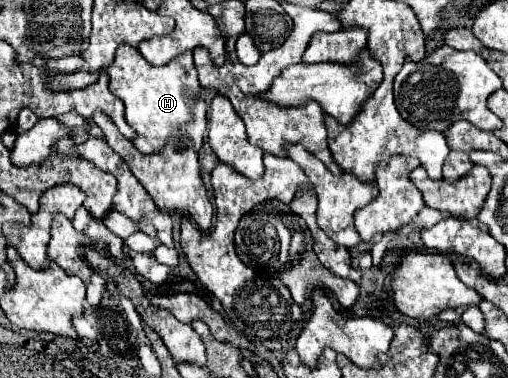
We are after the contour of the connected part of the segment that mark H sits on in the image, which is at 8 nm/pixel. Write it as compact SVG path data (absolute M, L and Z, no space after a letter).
M119 46L115 54L115 62L107 68L109 72L109 90L123 100L125 118L131 128L135 128L137 136L133 144L143 152L151 154L165 146L173 128L181 128L191 120L191 104L201 92L201 84L197 80L197 68L193 64L193 54L181 54L181 58L171 60L163 66L151 66L137 50L131 46Z

